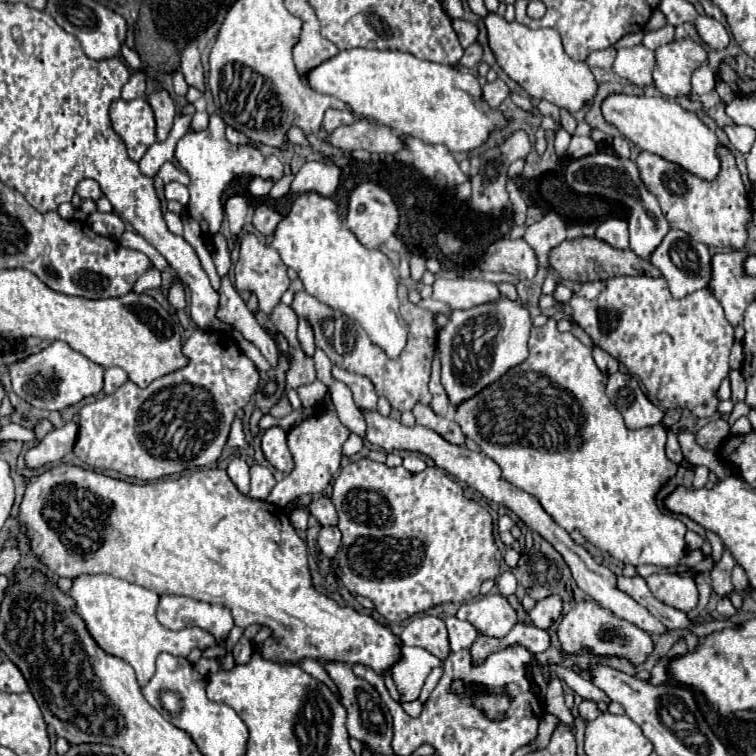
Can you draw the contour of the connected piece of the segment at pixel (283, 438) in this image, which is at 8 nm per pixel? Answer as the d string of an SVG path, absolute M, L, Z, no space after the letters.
M269 428L265 434L263 434L263 440L261 440L261 448L263 448L263 454L265 458L279 470L279 472L289 472L291 470L291 452L287 448L287 434L285 430L281 428Z

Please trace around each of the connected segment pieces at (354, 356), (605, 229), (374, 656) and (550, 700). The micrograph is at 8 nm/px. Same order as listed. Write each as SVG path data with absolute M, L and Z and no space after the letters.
M399 284L399 300L401 300L401 316L409 324L409 342L407 342L407 348L403 350L403 354L399 356L399 360L387 360L385 352L381 348L377 348L375 344L371 344L371 340L367 338L363 328L359 328L359 324L355 324L355 320L329 308L327 304L309 296L305 290L297 292L293 302L297 302L297 312L303 314L307 320L311 320L313 330L315 330L315 344L319 348L323 348L323 352L329 356L329 360L333 364L337 364L339 368L345 368L349 372L367 376L375 384L377 394L385 396L389 400L391 408L405 412L405 410L413 410L413 406L417 402L430 406L431 394L429 394L427 384L429 384L429 374L431 374L431 360L435 354L437 330L433 324L433 318L435 318L433 312L411 304L407 300L407 288L403 284Z
M609 218L605 222L601 222L595 230L595 238L607 242L613 248L625 250L629 248L629 230L627 230L627 222L625 220L617 220L617 218Z
M59 464L53 466L51 470L47 470L45 474L33 478L27 484L21 508L19 508L19 518L25 524L25 528L29 530L31 536L31 548L33 552L59 576L65 578L77 578L81 574L111 574L115 578L123 578L127 582L145 586L157 594L175 594L175 596L187 596L187 598L195 598L201 602L209 602L209 604L223 604L225 608L231 610L235 626L239 628L247 628L249 624L259 624L259 626L267 626L271 628L271 638L267 638L263 642L263 648L259 648L261 656L279 664L299 664L303 658L315 658L321 664L329 664L329 662L347 662L347 664L361 664L367 666L371 670L375 670L379 676L389 674L389 670L393 668L393 664L401 658L401 642L397 640L397 636L383 624L379 624L377 620L373 620L367 614L359 614L357 610L353 610L351 606L339 606L335 600L323 596L321 592L317 592L311 584L311 576L309 576L309 568L305 566L305 554L307 554L307 546L303 544L303 540L295 534L295 528L291 526L291 522L287 522L287 514L283 508L269 504L269 502L261 502L261 500L253 500L245 494L241 494L235 484L231 482L231 478L227 476L225 470L219 468L201 468L195 474L187 474L187 476L179 476L179 478L167 478L167 480L159 480L153 484L129 484L123 480L115 480L85 468L77 468L71 464Z
M551 678L549 680L545 704L547 704L547 712L551 712L553 716L557 716L561 722L573 726L573 714L571 714L571 710L563 702L563 686L561 686L559 678Z

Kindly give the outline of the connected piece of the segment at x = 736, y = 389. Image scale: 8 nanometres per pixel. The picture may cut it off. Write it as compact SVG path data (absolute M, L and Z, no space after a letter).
M731 370L729 376L731 376L731 388L733 388L733 396L731 396L731 400L733 400L733 402L741 402L741 400L745 400L745 380L743 380L741 372Z

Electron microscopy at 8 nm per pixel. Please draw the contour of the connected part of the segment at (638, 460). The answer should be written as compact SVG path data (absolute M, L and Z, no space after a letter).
M549 318L545 326L531 330L529 358L511 368L511 384L509 374L505 374L479 392L479 396L465 400L455 410L455 422L467 438L479 444L483 454L501 466L507 482L535 496L543 510L561 528L567 532L579 530L585 540L601 552L633 566L683 566L687 572L681 576L711 572L715 566L713 556L707 556L701 550L687 552L685 524L679 518L663 514L655 500L657 492L677 474L677 466L665 456L665 426L657 424L651 428L629 430L621 412L605 396L605 384L607 376L597 368L593 350L581 344L571 332L559 332L555 320Z

